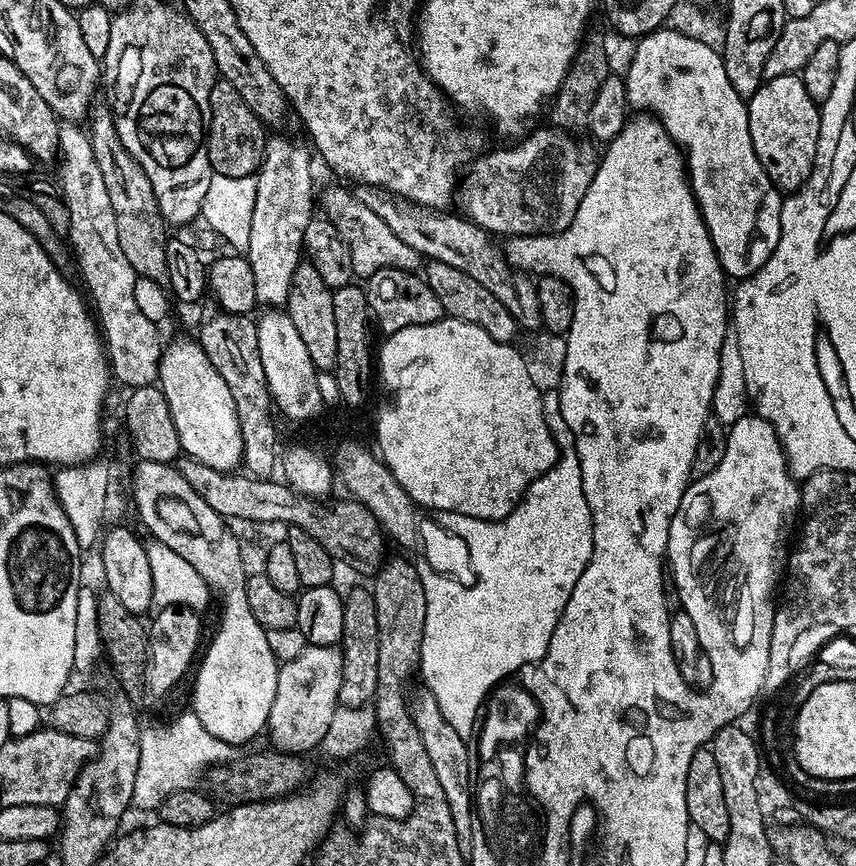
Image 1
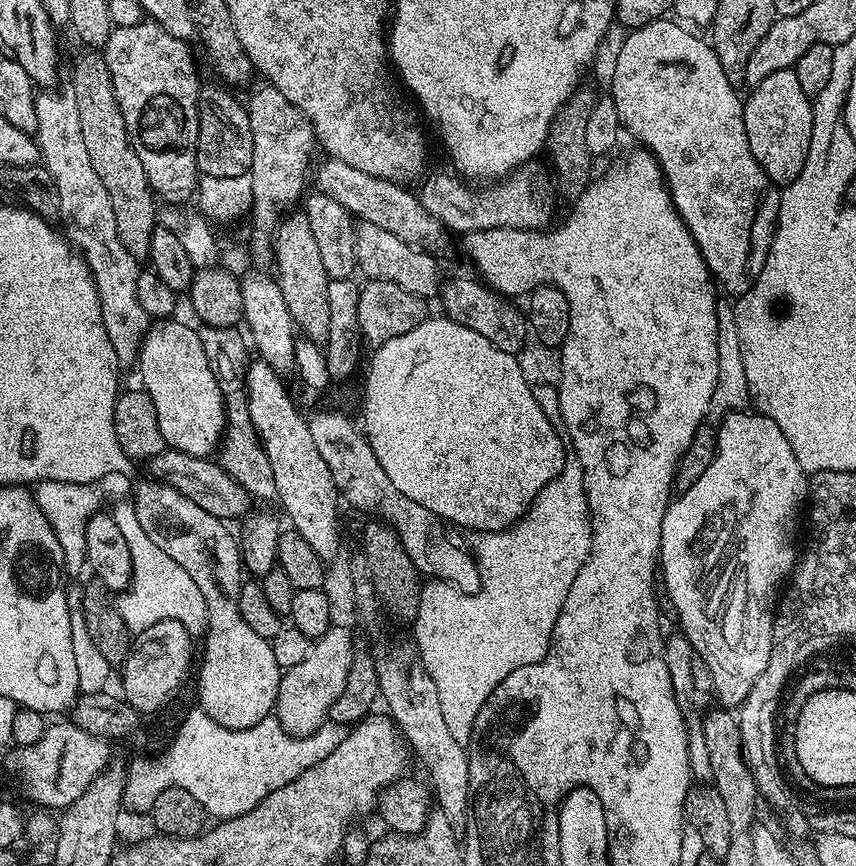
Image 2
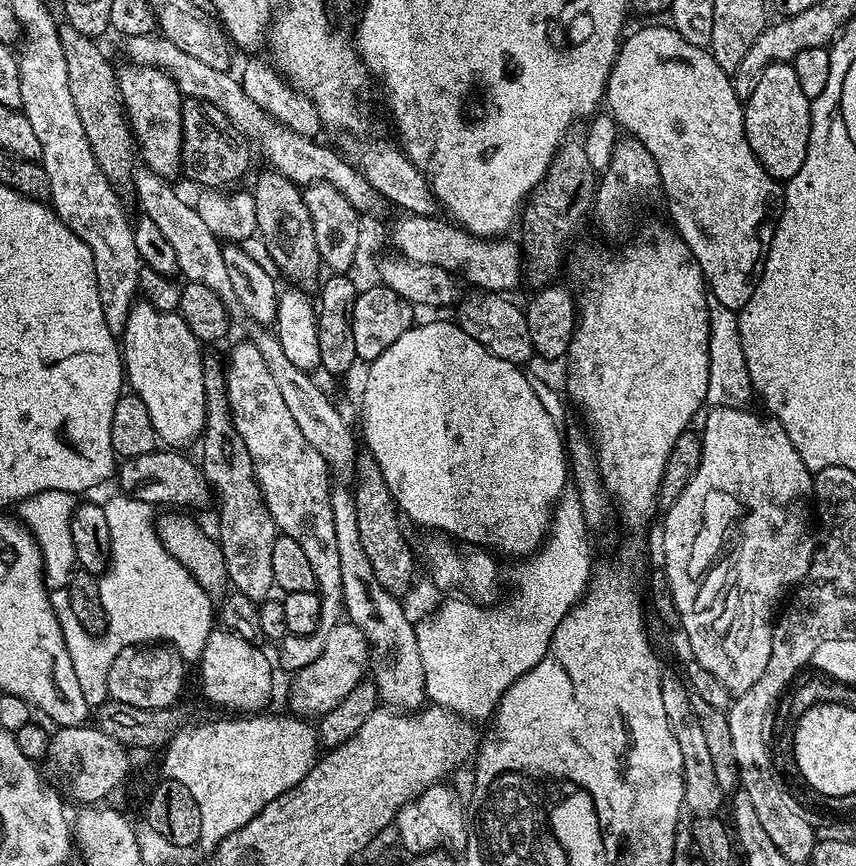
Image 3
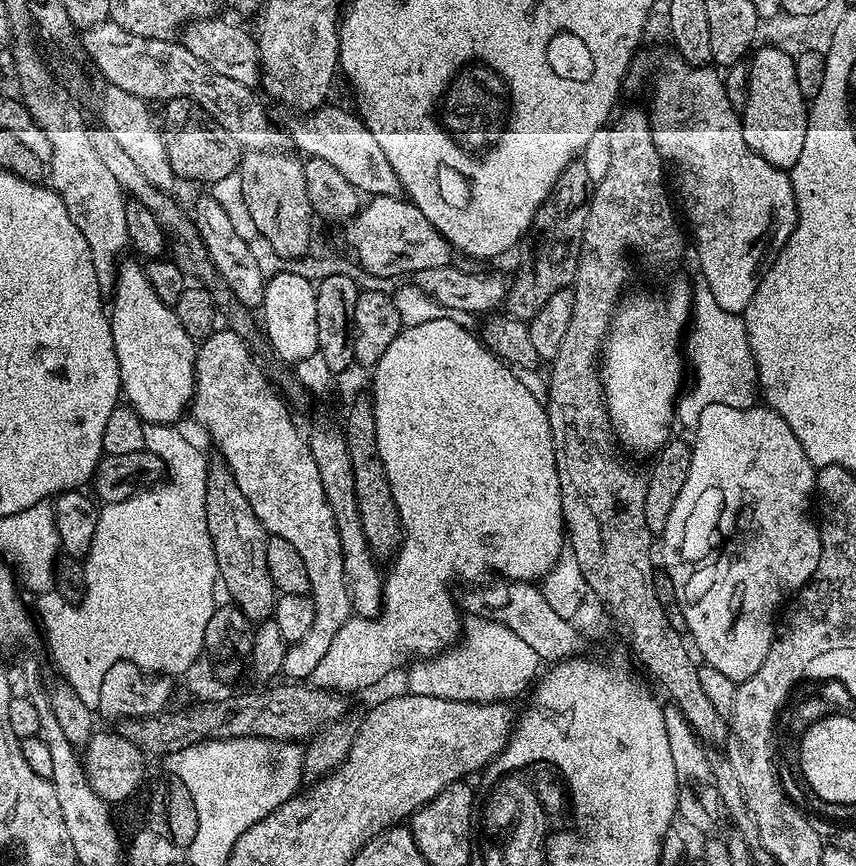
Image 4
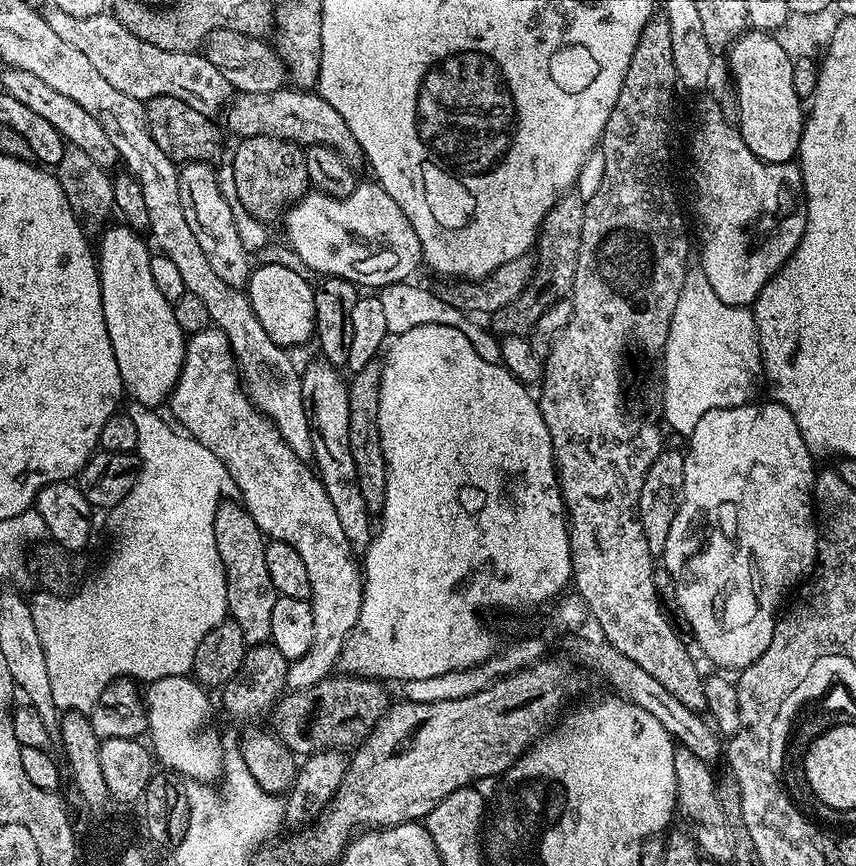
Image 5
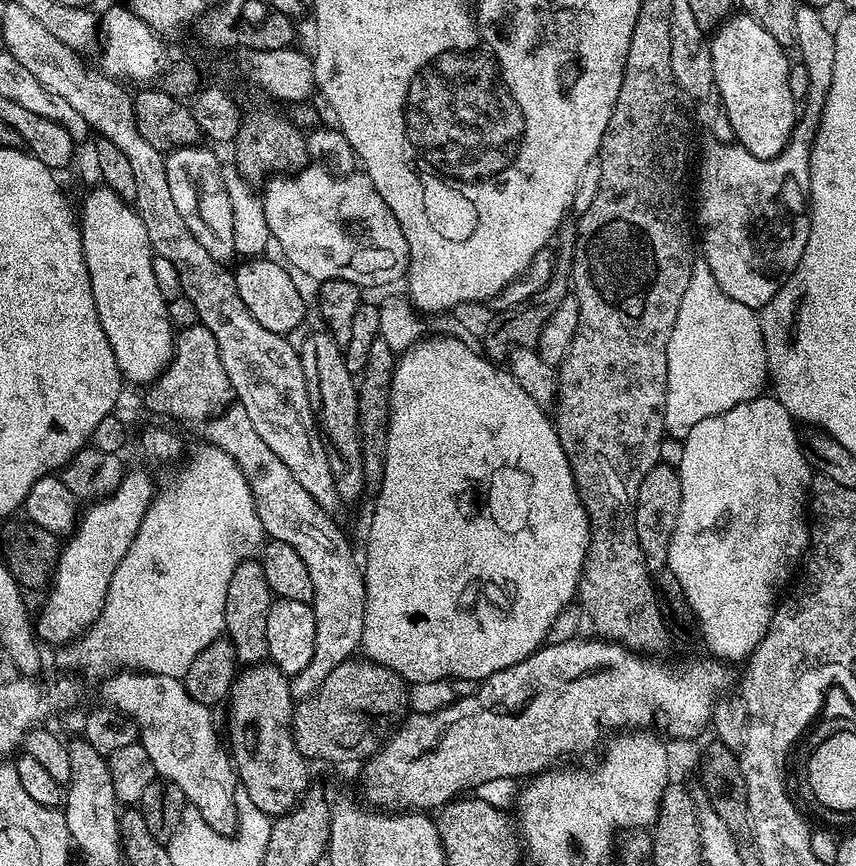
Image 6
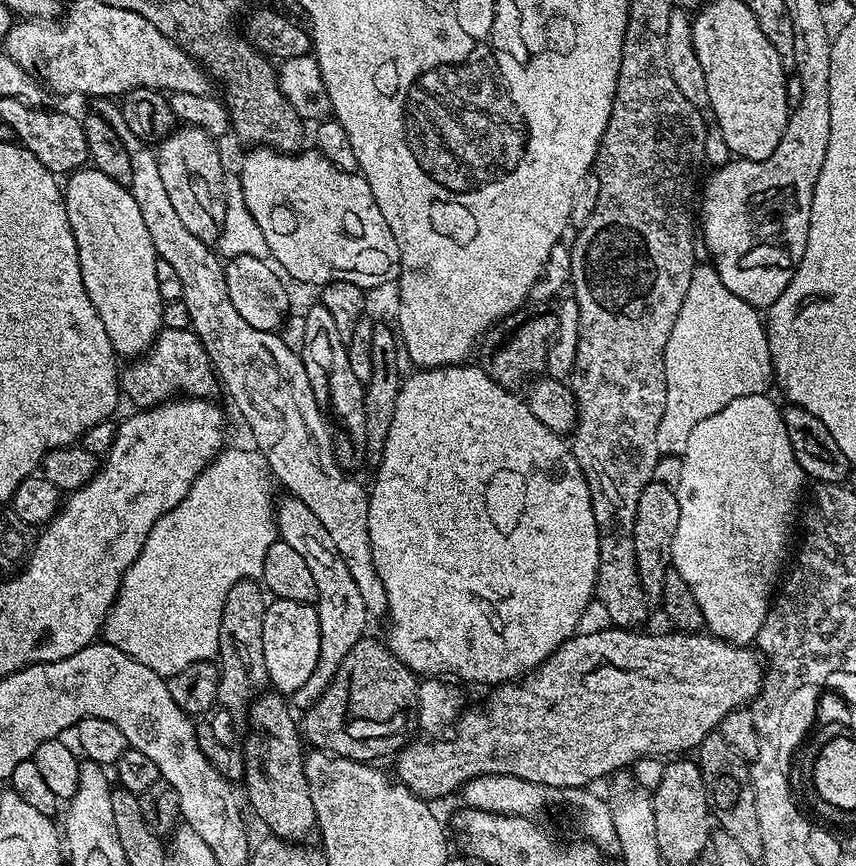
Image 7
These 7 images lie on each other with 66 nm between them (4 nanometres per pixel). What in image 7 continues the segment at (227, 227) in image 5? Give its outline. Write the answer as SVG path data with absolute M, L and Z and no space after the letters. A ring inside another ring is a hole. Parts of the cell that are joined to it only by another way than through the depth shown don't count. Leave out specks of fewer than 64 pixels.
M180 126L159 141L155 149L158 174L162 178L166 195L170 198L170 206L174 206L174 211L185 224L186 230L190 230L194 238L209 246L221 239L227 212L226 170L220 161L216 144L217 141L210 134L197 128Z

